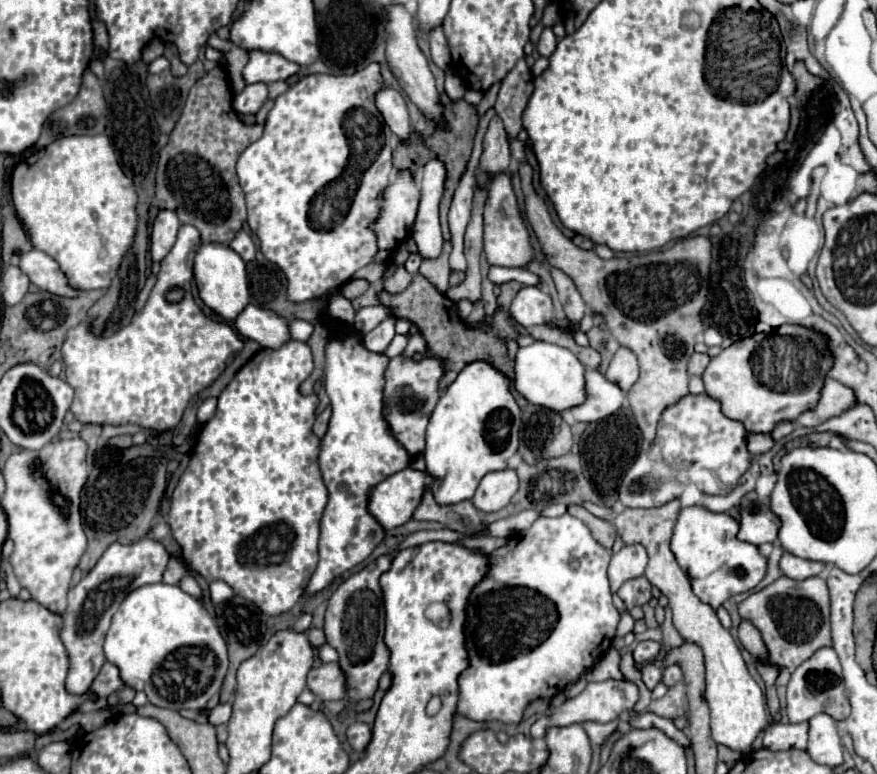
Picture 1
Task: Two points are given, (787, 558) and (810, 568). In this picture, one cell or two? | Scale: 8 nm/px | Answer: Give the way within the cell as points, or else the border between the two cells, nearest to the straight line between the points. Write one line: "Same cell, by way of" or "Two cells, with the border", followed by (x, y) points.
Same cell, by way of (799, 562)

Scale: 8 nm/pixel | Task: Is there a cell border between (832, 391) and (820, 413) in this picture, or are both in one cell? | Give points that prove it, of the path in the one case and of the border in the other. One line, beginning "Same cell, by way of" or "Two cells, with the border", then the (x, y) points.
Same cell, by way of (828, 403)

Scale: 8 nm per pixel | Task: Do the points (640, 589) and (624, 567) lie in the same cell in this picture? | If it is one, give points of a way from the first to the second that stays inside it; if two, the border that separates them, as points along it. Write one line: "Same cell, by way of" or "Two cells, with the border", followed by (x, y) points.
Two cells, with the border (617, 593), (618, 589), (626, 581), (629, 581), (630, 579), (635, 579), (636, 577), (645, 576)

